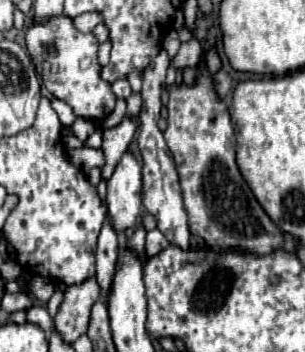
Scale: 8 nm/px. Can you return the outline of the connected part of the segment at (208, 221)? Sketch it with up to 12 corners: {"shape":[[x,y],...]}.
{"shape":[[172,85],[164,139],[190,233],[264,255],[282,233],[236,167],[230,113],[212,87]]}

